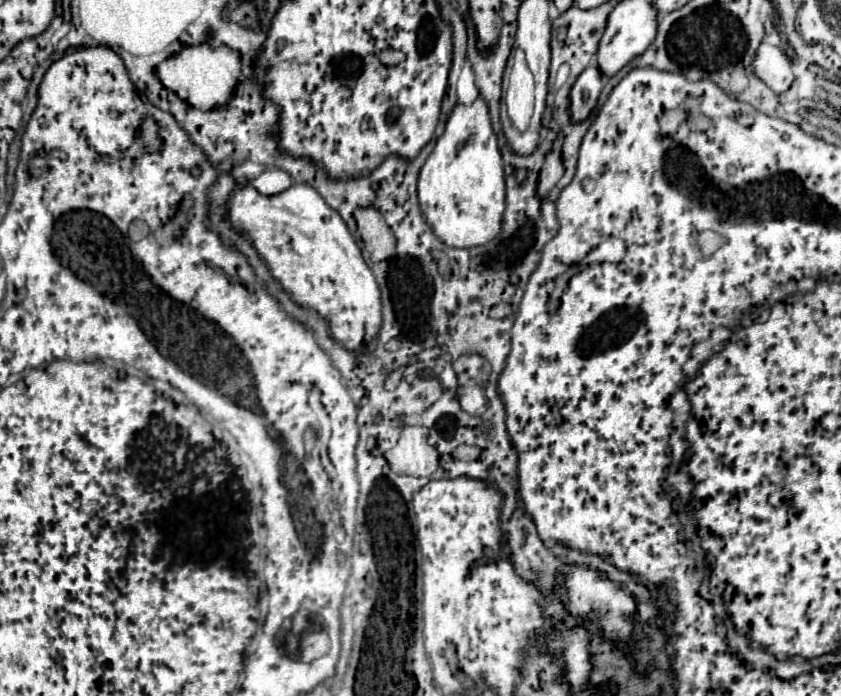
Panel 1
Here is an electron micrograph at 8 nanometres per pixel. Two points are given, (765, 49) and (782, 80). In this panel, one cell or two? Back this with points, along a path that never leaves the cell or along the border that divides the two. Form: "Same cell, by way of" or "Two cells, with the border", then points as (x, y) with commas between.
Same cell, by way of (773, 65)

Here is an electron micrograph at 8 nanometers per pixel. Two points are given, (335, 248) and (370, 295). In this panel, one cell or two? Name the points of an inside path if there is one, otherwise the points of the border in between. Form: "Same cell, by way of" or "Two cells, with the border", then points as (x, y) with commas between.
Same cell, by way of (369, 295)

